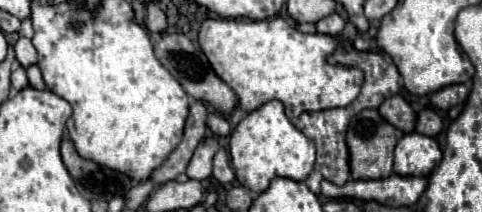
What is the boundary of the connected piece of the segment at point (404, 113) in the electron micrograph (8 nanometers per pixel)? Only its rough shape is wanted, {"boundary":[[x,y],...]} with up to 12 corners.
{"boundary":[[400,94],[378,108],[402,132],[414,130],[416,114]]}

